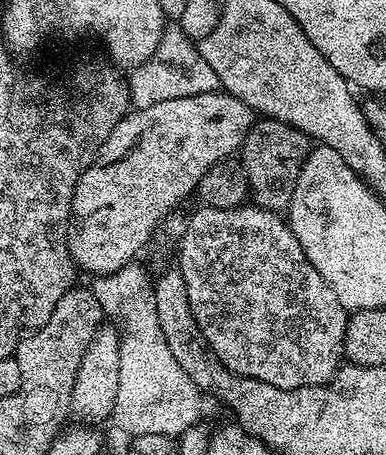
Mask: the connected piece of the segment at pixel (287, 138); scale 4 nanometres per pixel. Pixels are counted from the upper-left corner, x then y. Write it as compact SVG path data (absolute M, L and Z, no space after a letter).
M259 118L248 137L242 142L240 162L247 173L249 194L259 207L289 212L292 193L300 177L300 169L312 150L312 140L300 129L290 127L279 119Z

